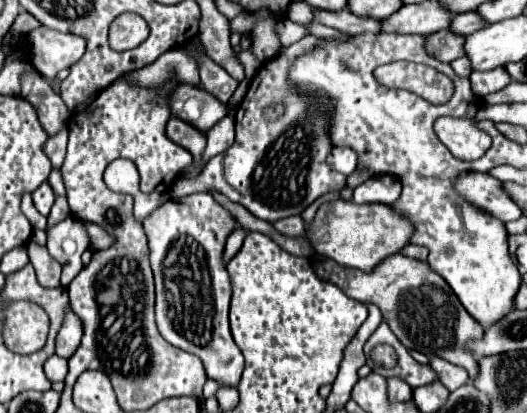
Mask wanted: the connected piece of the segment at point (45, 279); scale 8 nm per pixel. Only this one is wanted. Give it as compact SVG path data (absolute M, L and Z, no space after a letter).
M28 242L26 248L28 248L30 262L36 270L38 282L46 288L58 288L60 286L60 264L48 254L46 248L42 248L34 242Z

